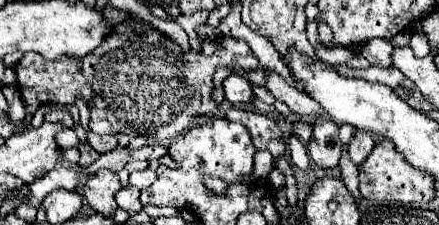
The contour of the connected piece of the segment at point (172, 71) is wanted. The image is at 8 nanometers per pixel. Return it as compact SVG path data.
M130 16L128 21L119 23L115 26L116 30L112 35L108 35L108 41L104 45L98 45L94 53L88 53L88 57L80 61L44 61L44 57L36 53L26 53L18 65L16 65L16 79L18 79L18 91L26 109L24 117L24 129L30 129L30 119L34 117L36 109L44 103L76 103L80 97L88 109L90 109L90 131L98 135L142 135L150 143L172 139L180 135L184 129L198 125L200 121L212 119L212 113L218 111L218 105L212 101L212 75L218 67L230 65L230 67L242 67L254 71L258 67L258 59L254 57L252 49L248 47L246 41L242 39L230 39L224 41L224 45L218 45L212 57L204 57L202 53L190 51L182 53L180 45L172 41L170 37L164 37L164 41L148 41L151 36L166 36L149 23Z

